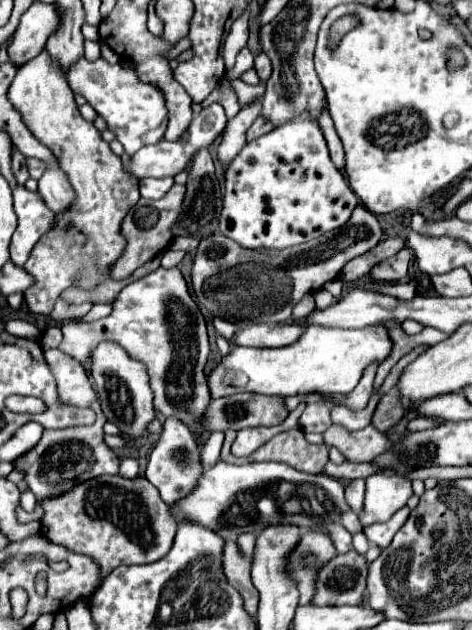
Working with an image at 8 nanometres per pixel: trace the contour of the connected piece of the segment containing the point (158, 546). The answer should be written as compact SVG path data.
M101 475L75 485L69 493L61 493L61 497L45 497L45 501L41 501L41 507L41 535L73 553L93 557L99 563L97 587L101 587L103 579L119 565L143 565L165 557L173 545L171 539L177 531L177 521L173 521L173 517L169 515L169 507L163 503L159 491L145 477L125 479L119 475Z

